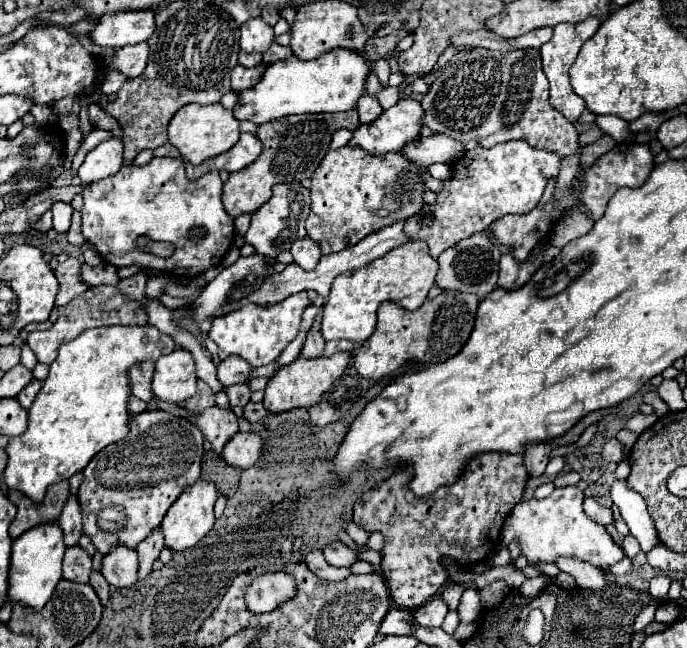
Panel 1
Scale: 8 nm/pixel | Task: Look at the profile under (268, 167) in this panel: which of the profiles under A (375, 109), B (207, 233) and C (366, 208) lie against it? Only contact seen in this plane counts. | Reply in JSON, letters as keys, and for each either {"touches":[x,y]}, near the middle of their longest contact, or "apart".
{"A":{"touches":[358,115]},"B":{"touches":[223,204]},"C":{"touches":[319,164]}}

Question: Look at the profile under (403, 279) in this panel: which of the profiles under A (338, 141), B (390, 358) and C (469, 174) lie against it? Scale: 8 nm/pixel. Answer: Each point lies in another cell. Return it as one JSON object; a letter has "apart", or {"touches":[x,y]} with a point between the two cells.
{"A":"apart","B":{"touches":[391,301]},"C":{"touches":[427,246]}}

